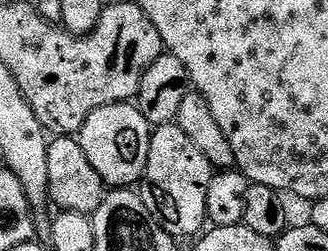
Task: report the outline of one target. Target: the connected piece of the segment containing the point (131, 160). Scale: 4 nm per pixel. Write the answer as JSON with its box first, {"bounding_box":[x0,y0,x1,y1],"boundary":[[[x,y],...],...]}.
{"bounding_box":[77,102,153,189],"boundary":[[[134,102],[114,103],[91,111],[77,136],[89,165],[97,169],[104,184],[111,189],[127,189],[142,180],[149,161],[149,145],[153,128],[145,121]]]}

